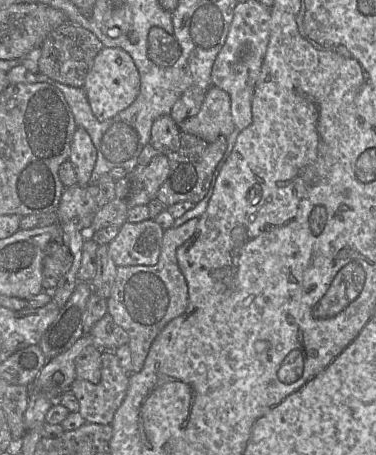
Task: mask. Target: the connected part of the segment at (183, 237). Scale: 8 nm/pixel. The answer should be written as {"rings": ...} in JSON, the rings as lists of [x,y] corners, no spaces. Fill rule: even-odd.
{"rings":[[[199,218],[164,230],[159,259],[155,265],[118,266],[114,285],[107,298],[107,313],[129,335],[132,373],[142,370],[150,346],[161,330],[183,314],[188,304],[188,285],[178,265],[177,249],[195,232]]]}

